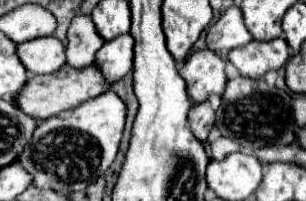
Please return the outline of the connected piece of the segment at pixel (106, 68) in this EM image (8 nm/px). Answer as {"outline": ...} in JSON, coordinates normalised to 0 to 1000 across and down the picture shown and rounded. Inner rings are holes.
{"outline":[[[425,169],[386,179],[379,199],[346,209],[314,259],[314,338],[327,338],[340,398],[353,418],[373,418],[399,398],[431,348],[431,289],[438,289],[438,189]]]}

